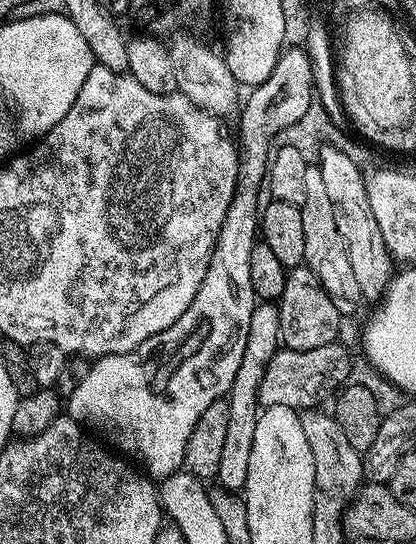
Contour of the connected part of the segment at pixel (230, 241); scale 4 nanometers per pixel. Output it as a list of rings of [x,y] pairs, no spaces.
[[[299,46],[284,47],[277,58],[277,66],[273,66],[273,74],[269,74],[269,78],[265,78],[263,84],[254,85],[250,89],[251,97],[242,101],[241,111],[238,113],[239,136],[237,135],[241,159],[235,197],[232,198],[229,210],[225,214],[225,222],[219,231],[215,248],[211,251],[205,278],[189,310],[185,310],[185,314],[181,314],[181,318],[177,318],[173,326],[141,342],[133,351],[116,356],[98,357],[90,365],[86,376],[77,382],[73,394],[65,400],[66,415],[84,429],[90,430],[96,437],[104,436],[99,438],[106,441],[112,449],[120,448],[115,450],[124,457],[132,461],[140,460],[135,462],[141,465],[142,471],[148,477],[166,478],[184,467],[183,451],[189,442],[189,434],[193,434],[193,426],[197,426],[197,418],[201,418],[201,414],[205,414],[205,410],[209,410],[209,406],[213,406],[215,400],[224,399],[231,391],[233,378],[237,378],[237,366],[241,366],[245,342],[249,338],[249,318],[253,318],[253,310],[257,303],[253,278],[249,275],[249,258],[253,258],[253,246],[257,242],[259,232],[259,188],[261,192],[265,184],[267,165],[273,155],[273,145],[298,120],[305,118],[316,95],[315,72],[311,69],[310,58],[302,51],[304,49]]]

